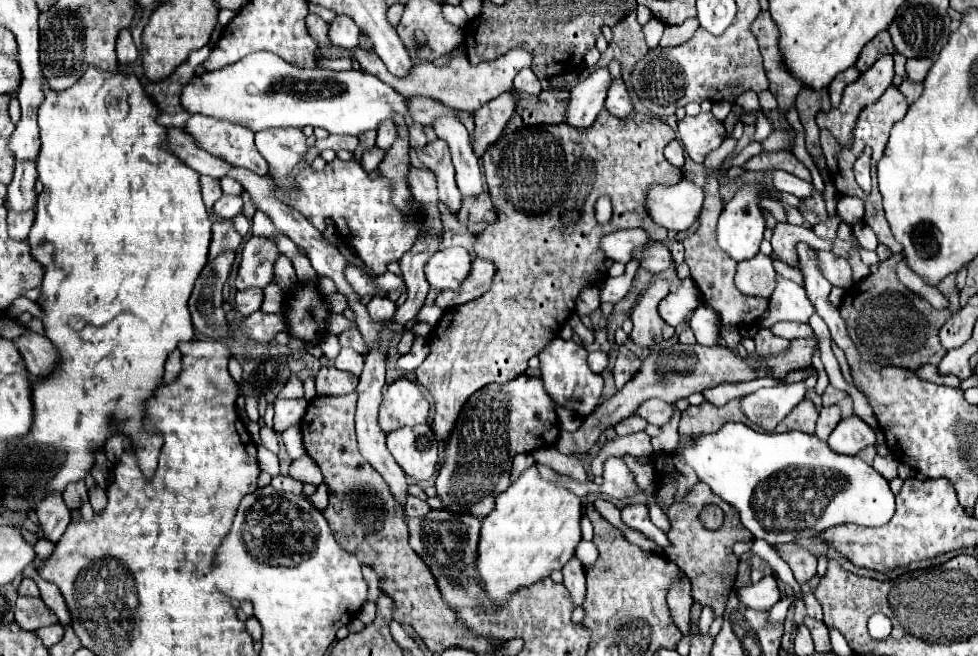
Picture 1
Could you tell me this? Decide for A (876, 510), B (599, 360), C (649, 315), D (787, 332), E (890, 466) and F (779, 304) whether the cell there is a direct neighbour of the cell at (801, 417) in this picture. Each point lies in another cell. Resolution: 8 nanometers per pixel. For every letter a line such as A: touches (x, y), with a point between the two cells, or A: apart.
A: touches (799, 431)
B: apart
C: apart
D: apart
E: apart
F: apart

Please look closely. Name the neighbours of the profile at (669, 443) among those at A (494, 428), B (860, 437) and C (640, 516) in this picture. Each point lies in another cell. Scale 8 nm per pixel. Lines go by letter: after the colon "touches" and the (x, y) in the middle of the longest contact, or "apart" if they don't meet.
A: apart
B: apart
C: apart

